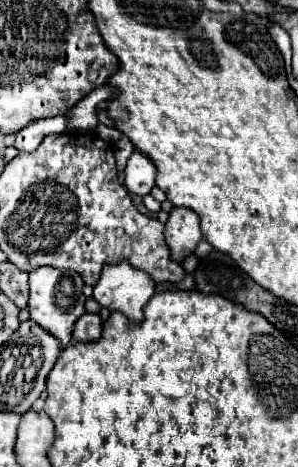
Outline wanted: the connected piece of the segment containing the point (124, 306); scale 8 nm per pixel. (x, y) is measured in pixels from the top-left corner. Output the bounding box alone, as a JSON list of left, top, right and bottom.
[93,261,155,321]

